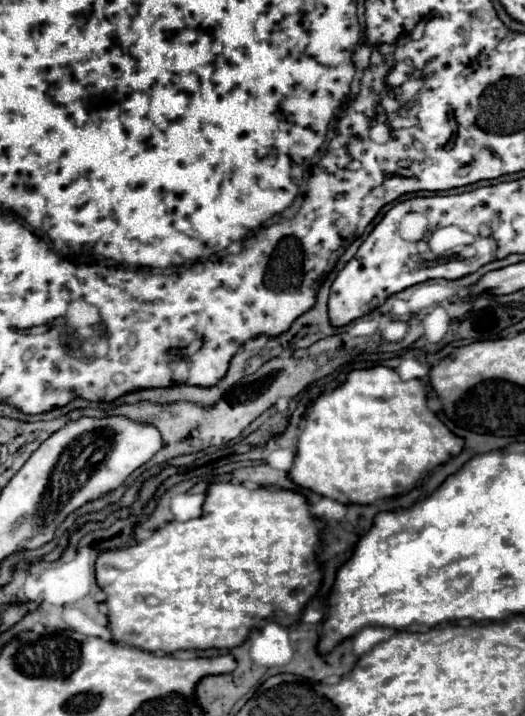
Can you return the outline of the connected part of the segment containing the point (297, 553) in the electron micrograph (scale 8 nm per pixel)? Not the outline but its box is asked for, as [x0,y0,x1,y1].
[96,482,322,652]

